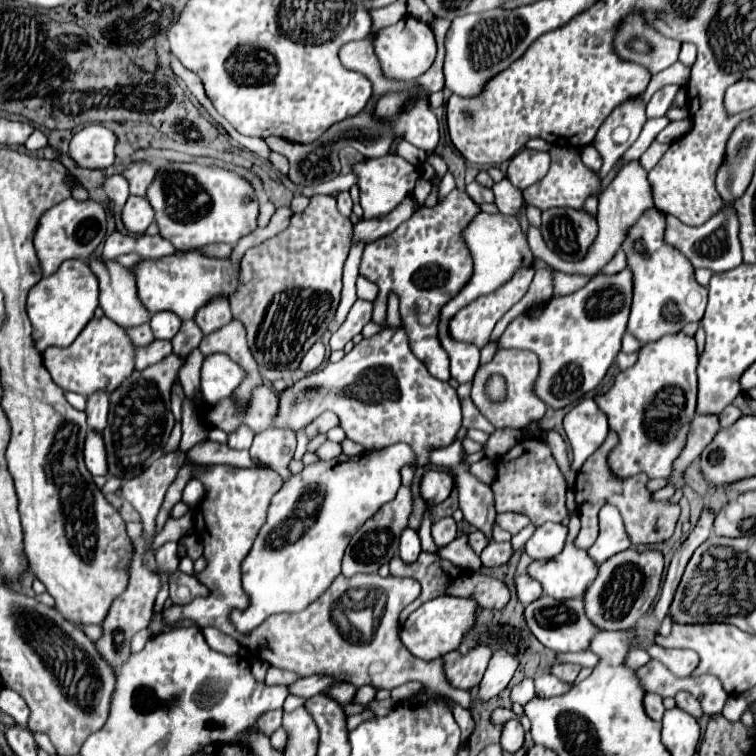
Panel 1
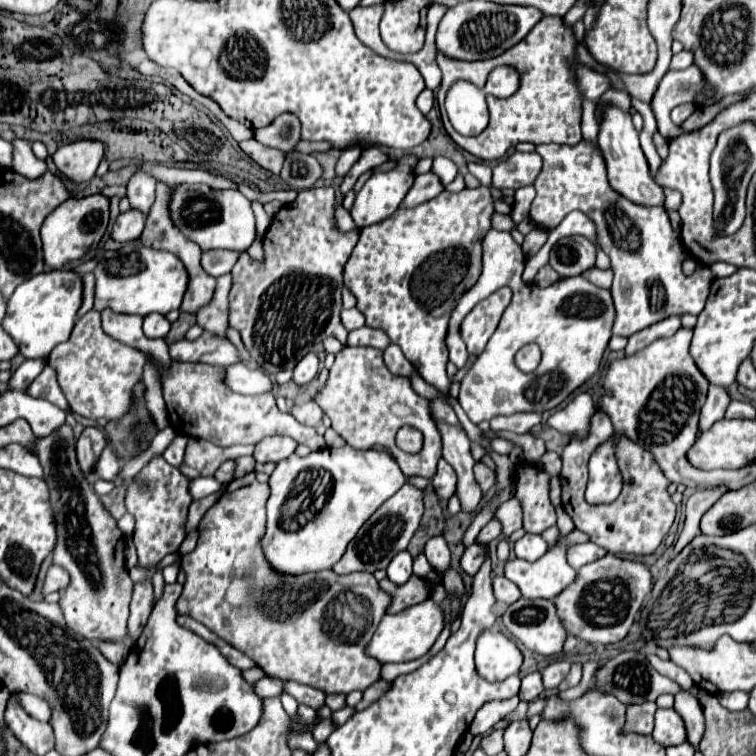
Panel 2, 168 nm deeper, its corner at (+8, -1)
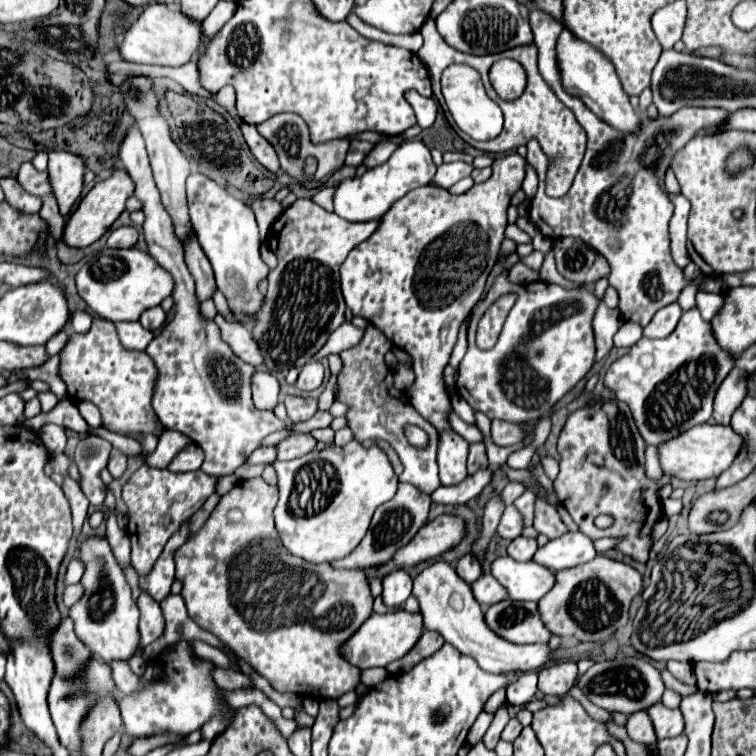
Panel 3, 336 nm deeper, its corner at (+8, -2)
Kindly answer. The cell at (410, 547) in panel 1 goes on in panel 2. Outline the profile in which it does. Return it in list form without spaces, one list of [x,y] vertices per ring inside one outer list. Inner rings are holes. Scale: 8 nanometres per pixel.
[[[399,551],[393,561],[389,563],[387,567],[387,577],[393,581],[393,583],[405,583],[409,579],[409,575],[413,573],[411,571],[411,565],[413,565],[413,557],[409,551]]]

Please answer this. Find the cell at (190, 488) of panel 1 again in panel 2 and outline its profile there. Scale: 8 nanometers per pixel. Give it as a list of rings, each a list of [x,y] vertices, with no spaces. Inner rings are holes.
[[[199,477],[199,479],[193,479],[189,481],[189,493],[193,499],[201,499],[201,497],[207,497],[215,491],[221,489],[221,483],[215,481],[215,477]]]

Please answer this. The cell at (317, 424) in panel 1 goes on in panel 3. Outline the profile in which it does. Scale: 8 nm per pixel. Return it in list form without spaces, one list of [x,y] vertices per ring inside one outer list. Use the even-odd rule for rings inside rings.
[[[285,396],[283,404],[287,408],[287,416],[291,422],[305,422],[317,412],[317,400],[313,400],[313,398]]]

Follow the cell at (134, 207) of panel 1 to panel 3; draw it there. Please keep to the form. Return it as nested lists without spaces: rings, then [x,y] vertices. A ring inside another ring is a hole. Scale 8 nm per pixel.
[[[121,226],[113,230],[107,238],[107,246],[113,248],[133,248],[137,244],[137,230],[133,226]]]

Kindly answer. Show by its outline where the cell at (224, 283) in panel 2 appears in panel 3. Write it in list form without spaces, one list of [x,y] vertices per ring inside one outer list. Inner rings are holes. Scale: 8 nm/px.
[[[195,234],[185,242],[185,262],[187,262],[189,272],[195,278],[199,300],[203,302],[203,300],[211,298],[217,286],[215,286],[215,278],[213,278],[211,264],[207,260],[203,248],[197,244],[197,236]]]

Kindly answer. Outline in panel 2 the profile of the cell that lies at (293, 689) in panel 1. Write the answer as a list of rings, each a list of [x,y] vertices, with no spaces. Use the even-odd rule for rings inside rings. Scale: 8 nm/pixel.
[[[263,677],[255,683],[255,691],[259,697],[267,699],[267,697],[281,697],[283,693],[283,681],[275,679],[275,677]]]

